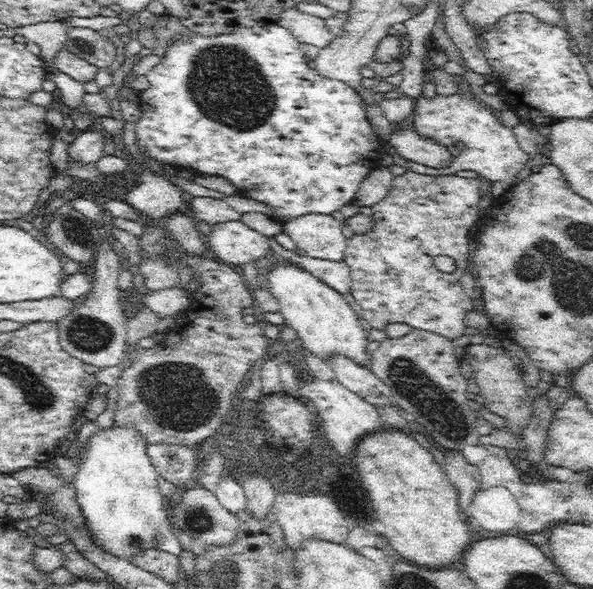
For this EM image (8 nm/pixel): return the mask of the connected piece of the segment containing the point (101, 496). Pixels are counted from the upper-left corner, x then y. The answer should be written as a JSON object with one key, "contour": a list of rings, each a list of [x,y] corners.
{"contour":[[[113,424],[108,429],[100,427],[87,440],[86,456],[81,459],[78,472],[72,478],[76,501],[86,519],[84,523],[92,533],[92,542],[108,554],[124,560],[138,558],[138,554],[146,552],[146,549],[163,550],[176,557],[183,552],[181,542],[171,531],[171,507],[158,489],[158,473],[146,454],[146,448],[144,435],[132,426],[118,427]]]}

